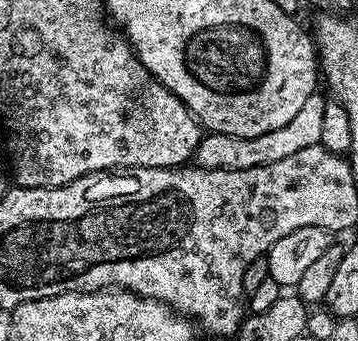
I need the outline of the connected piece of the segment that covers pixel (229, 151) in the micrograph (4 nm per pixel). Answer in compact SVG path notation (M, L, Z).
M316 92L305 100L297 116L289 120L281 128L273 128L273 132L261 132L261 136L229 136L214 132L204 133L199 146L195 150L194 161L204 170L244 170L257 168L265 164L277 164L277 160L285 160L285 156L293 156L293 152L301 152L301 148L319 145L321 140L321 120L325 117L325 104L328 99Z

